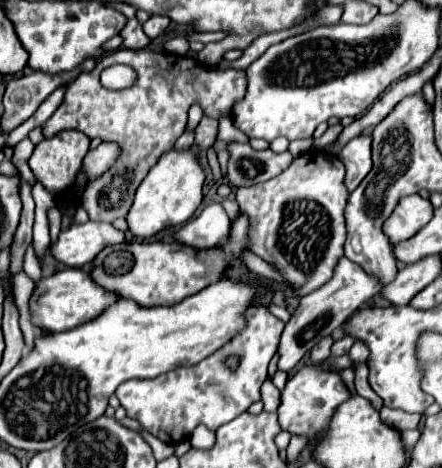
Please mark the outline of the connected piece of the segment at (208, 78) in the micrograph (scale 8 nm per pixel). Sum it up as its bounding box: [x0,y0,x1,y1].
[43,50,245,222]

